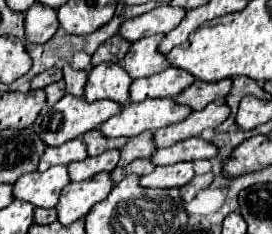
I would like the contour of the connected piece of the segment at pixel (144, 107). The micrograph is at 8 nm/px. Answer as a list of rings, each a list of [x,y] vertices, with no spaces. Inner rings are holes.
[[[154,98],[144,102],[130,102],[120,114],[112,116],[108,122],[100,126],[102,134],[108,138],[118,136],[138,136],[144,130],[158,130],[176,122],[182,122],[192,114],[192,108],[184,104],[176,104],[174,98]]]

